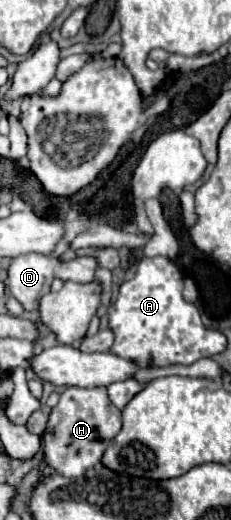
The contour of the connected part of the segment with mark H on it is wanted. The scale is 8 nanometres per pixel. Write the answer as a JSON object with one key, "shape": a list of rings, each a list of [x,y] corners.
{"shape":[[[66,387],[56,407],[50,409],[48,425],[44,431],[44,457],[46,463],[64,477],[80,477],[86,469],[100,463],[108,443],[122,427],[120,411],[110,403],[106,387],[82,389]]]}

